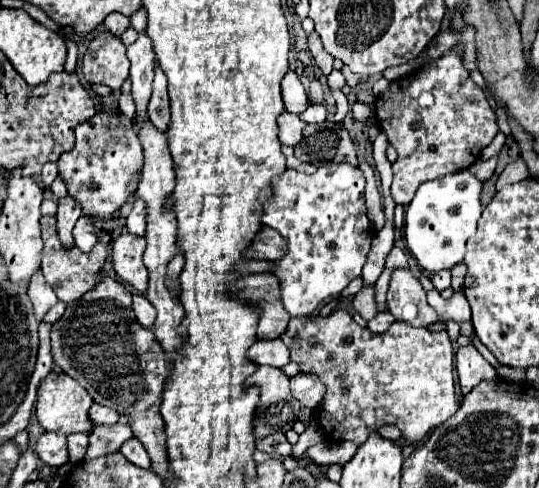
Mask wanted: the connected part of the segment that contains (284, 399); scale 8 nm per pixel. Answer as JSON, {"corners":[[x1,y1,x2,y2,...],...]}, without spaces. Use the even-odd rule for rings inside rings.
{"corners":[[258,367,256,373,246,379,246,385,260,387,260,401,258,401,258,409,254,415,256,437,262,439,262,437,268,437,268,435,278,433,278,431,288,431,298,421,298,413,300,413,302,405,298,399,292,397,288,381,290,381,288,375,284,375,282,369,278,369,278,367]]}

